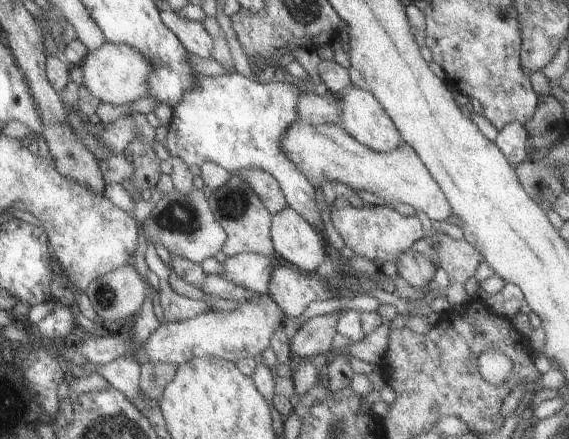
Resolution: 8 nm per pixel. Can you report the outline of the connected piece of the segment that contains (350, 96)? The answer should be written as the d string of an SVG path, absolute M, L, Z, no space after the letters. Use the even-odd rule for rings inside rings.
M351 83L343 90L343 97L340 102L342 116L339 125L361 145L370 147L378 152L390 152L404 143L399 130L385 113L379 100L369 90Z

